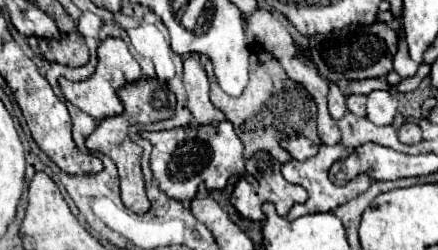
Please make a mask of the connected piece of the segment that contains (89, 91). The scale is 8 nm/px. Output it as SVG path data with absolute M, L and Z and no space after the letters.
M105 38L101 44L99 44L99 64L97 64L97 70L91 78L83 80L83 82L69 82L65 78L59 78L59 86L65 94L65 98L77 106L79 110L83 110L85 114L89 114L91 118L95 118L97 122L109 118L109 116L117 116L123 112L123 104L119 100L119 90L125 86L125 84L131 84L131 82L137 82L141 78L141 66L137 64L137 60L131 56L127 44L119 38Z

